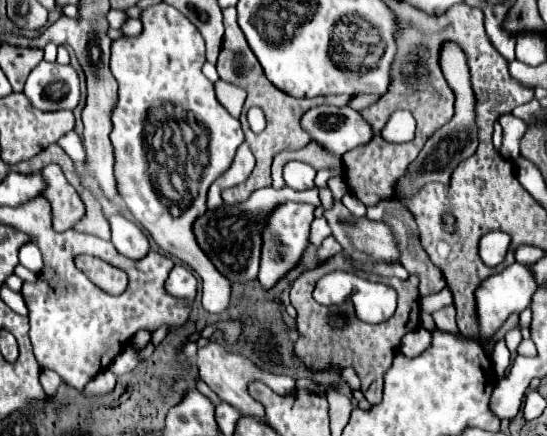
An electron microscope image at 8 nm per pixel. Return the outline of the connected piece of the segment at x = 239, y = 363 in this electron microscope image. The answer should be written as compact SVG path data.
M213 341L211 345L207 347L201 347L197 351L197 369L199 369L199 377L211 387L213 393L219 395L219 399L227 401L229 405L233 405L235 409L241 411L241 415L257 415L259 419L265 419L265 411L261 407L261 403L257 403L249 393L247 393L247 383L255 381L255 379L266 379L270 382L270 386L274 386L274 389L278 389L280 394L285 395L294 390L294 383L296 381L286 375L278 375L269 373L269 371L263 371L249 358L241 357L233 351L227 351L227 347L223 343L217 343Z

